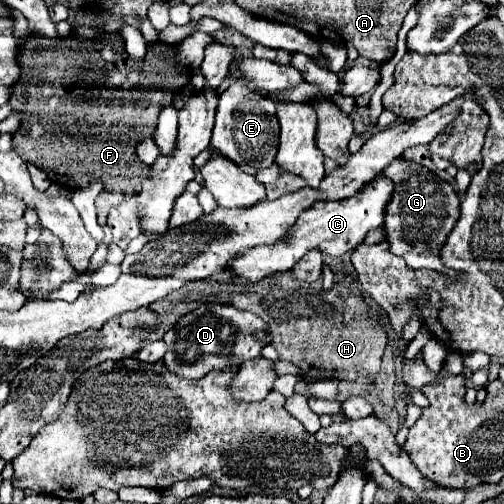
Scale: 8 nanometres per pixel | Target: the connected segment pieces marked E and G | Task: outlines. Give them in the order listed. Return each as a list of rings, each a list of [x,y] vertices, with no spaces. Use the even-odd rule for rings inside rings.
[[[238,77],[234,85],[230,85],[226,91],[220,93],[216,109],[216,125],[212,135],[214,151],[226,155],[238,165],[252,165],[256,169],[264,169],[274,163],[278,149],[278,135],[280,127],[276,121],[276,103],[270,97],[264,97],[258,91],[248,89],[244,77]]]
[[[396,157],[392,165],[382,171],[384,177],[392,179],[394,193],[384,211],[384,233],[386,243],[392,253],[402,257],[410,269],[432,269],[456,277],[454,269],[444,267],[440,251],[448,233],[454,229],[456,219],[460,219],[460,197],[454,187],[446,181],[440,181],[436,173],[426,169],[420,163]]]

